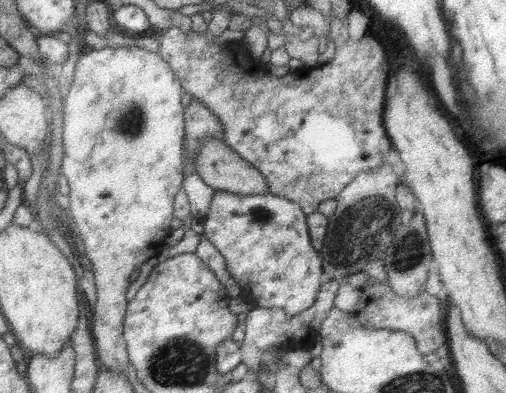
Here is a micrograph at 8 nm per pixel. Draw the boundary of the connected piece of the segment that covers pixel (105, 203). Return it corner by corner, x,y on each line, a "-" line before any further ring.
103,48
103,50
85,50
77,64
75,64
75,78
71,84
69,94
65,96
65,106
63,106
63,160
61,160
61,176
67,178
69,182
69,208
67,214
71,216
71,224
75,224
75,234
79,234
83,246
85,246
85,256
89,258
89,264
93,266
93,278
95,278
95,288
97,288
97,298
95,298
95,308
93,308
93,320
91,320
91,336
95,340
95,352
99,356
99,362
103,368
109,368
111,372
121,372
127,376
127,364
129,364
129,354
127,346
123,340
123,320
127,312
127,288
131,286
129,276
135,268
143,266
151,256
159,256
161,248
167,246
167,236
171,236
171,220
173,220
173,198
177,190
183,186
183,156
181,156
181,142
185,138
185,110
181,108
181,96
183,88
175,74
171,72
171,66
157,54
157,52
147,52
143,48

